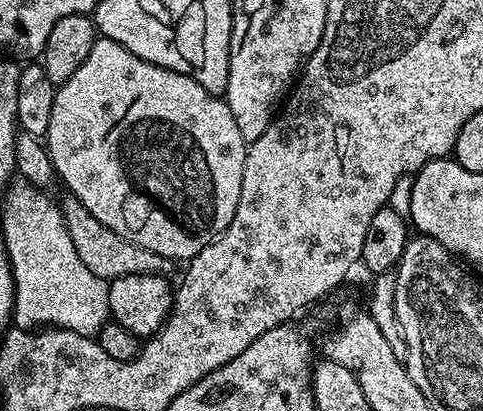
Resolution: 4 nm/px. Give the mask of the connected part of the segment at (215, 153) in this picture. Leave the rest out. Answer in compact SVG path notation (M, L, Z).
M102 36L96 37L89 56L85 56L85 64L59 85L53 100L53 113L49 115L49 128L45 135L47 154L51 158L58 181L68 186L70 197L81 200L105 228L125 236L133 244L141 248L149 248L149 252L157 252L157 256L165 256L172 260L190 260L201 252L201 248L210 246L219 235L225 232L227 225L233 220L233 212L237 212L237 200L241 196L241 176L245 168L248 142L241 136L237 123L233 121L233 112L229 112L226 101L220 95L210 94L197 80L185 76L181 72L173 72L169 68L155 66L151 62L141 60L129 52L129 48L121 48L113 40Z

